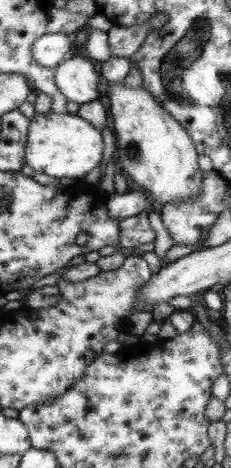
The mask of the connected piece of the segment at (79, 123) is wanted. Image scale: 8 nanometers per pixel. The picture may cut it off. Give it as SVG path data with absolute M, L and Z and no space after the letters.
M68 113L34 114L29 121L25 142L25 163L35 173L45 173L55 179L71 177L78 181L101 161L103 141L101 132L87 121Z

